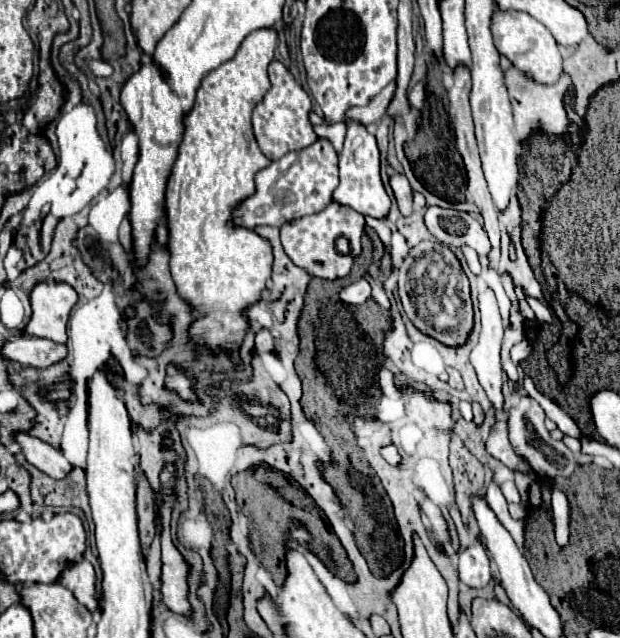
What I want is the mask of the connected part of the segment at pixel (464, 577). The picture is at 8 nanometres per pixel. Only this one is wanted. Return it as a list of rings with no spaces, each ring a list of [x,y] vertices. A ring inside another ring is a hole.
[[[473,544],[459,554],[459,580],[471,588],[483,588],[489,584],[491,568],[483,544]]]

